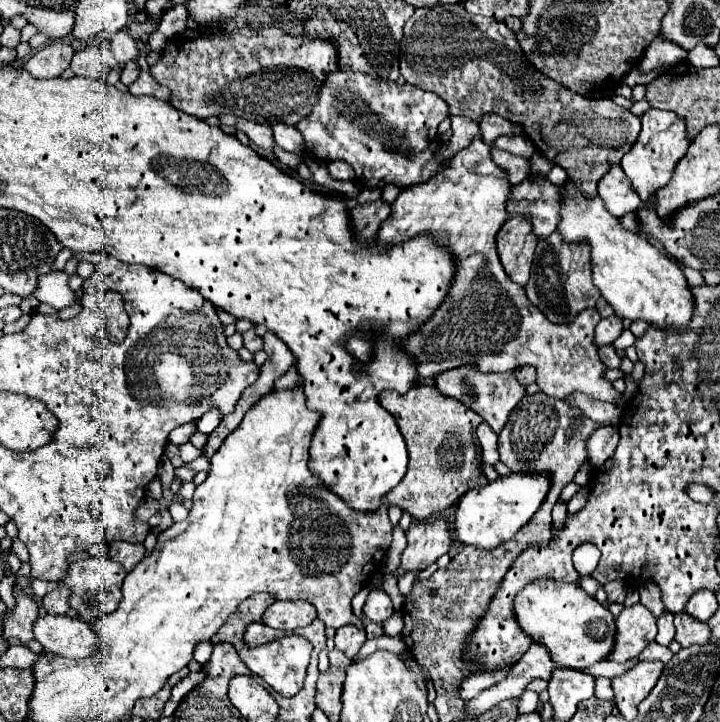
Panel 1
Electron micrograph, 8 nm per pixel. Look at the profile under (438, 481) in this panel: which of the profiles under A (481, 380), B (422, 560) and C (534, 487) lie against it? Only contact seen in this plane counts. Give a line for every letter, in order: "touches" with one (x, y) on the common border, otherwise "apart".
A: touches (459, 401)
B: touches (425, 519)
C: touches (467, 490)

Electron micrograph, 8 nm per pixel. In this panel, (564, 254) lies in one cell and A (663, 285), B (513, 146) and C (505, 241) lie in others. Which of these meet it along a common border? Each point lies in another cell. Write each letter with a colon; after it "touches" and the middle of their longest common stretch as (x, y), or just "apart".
A: touches (590, 257)
B: apart
C: touches (532, 262)

